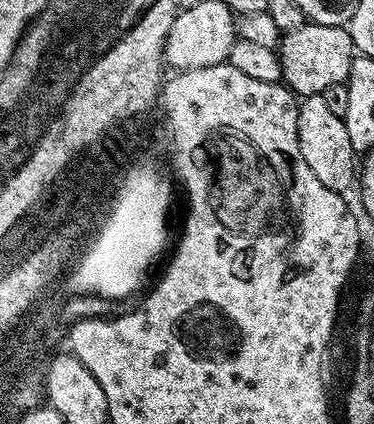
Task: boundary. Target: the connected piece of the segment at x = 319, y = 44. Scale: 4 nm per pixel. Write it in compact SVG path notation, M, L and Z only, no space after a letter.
M306 21L298 29L283 32L278 54L283 82L293 95L321 95L326 89L330 89L330 85L348 82L350 65L354 58L352 32L347 26L318 25Z

